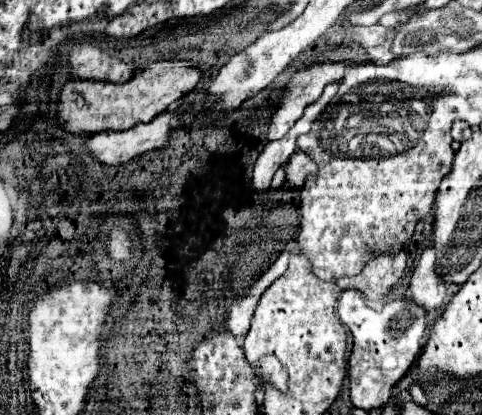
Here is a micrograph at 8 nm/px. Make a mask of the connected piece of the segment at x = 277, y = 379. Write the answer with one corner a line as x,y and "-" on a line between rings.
267,356
261,360
261,368
263,368
263,374
265,378
275,384
279,390
285,390
287,388
287,370
279,364
279,360
275,356

